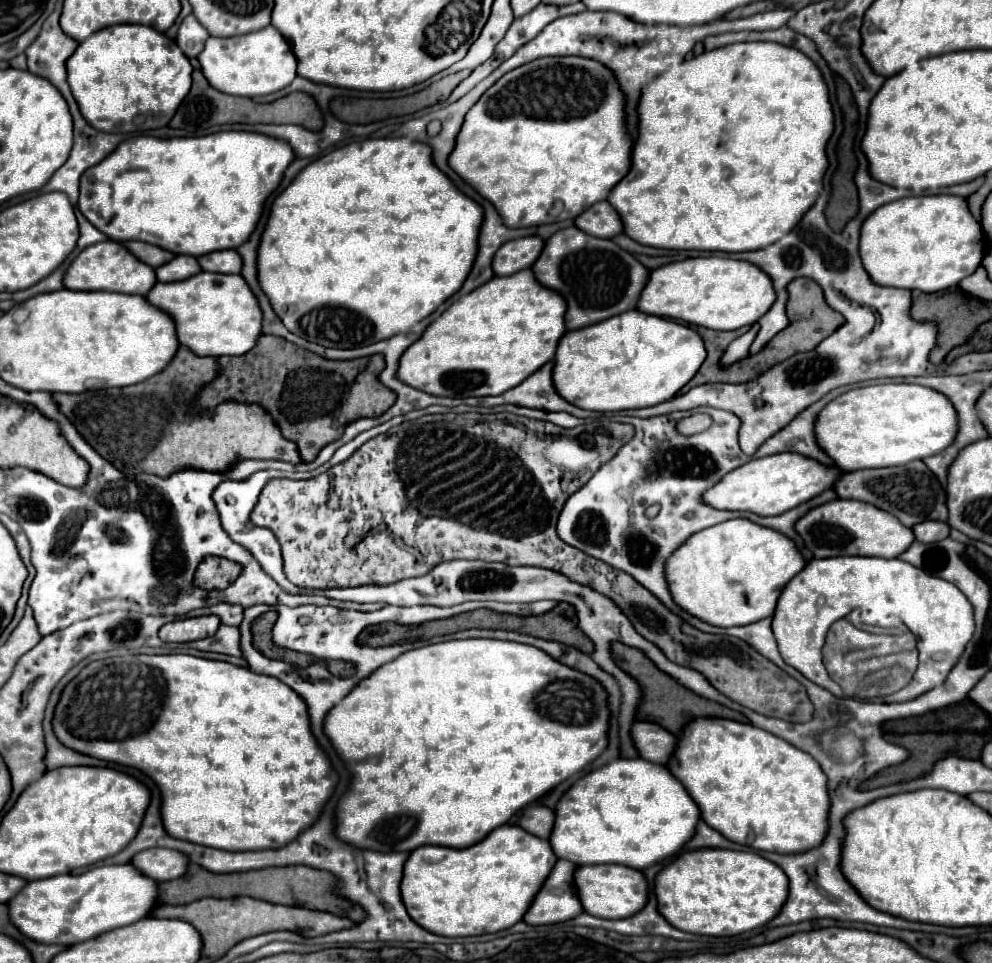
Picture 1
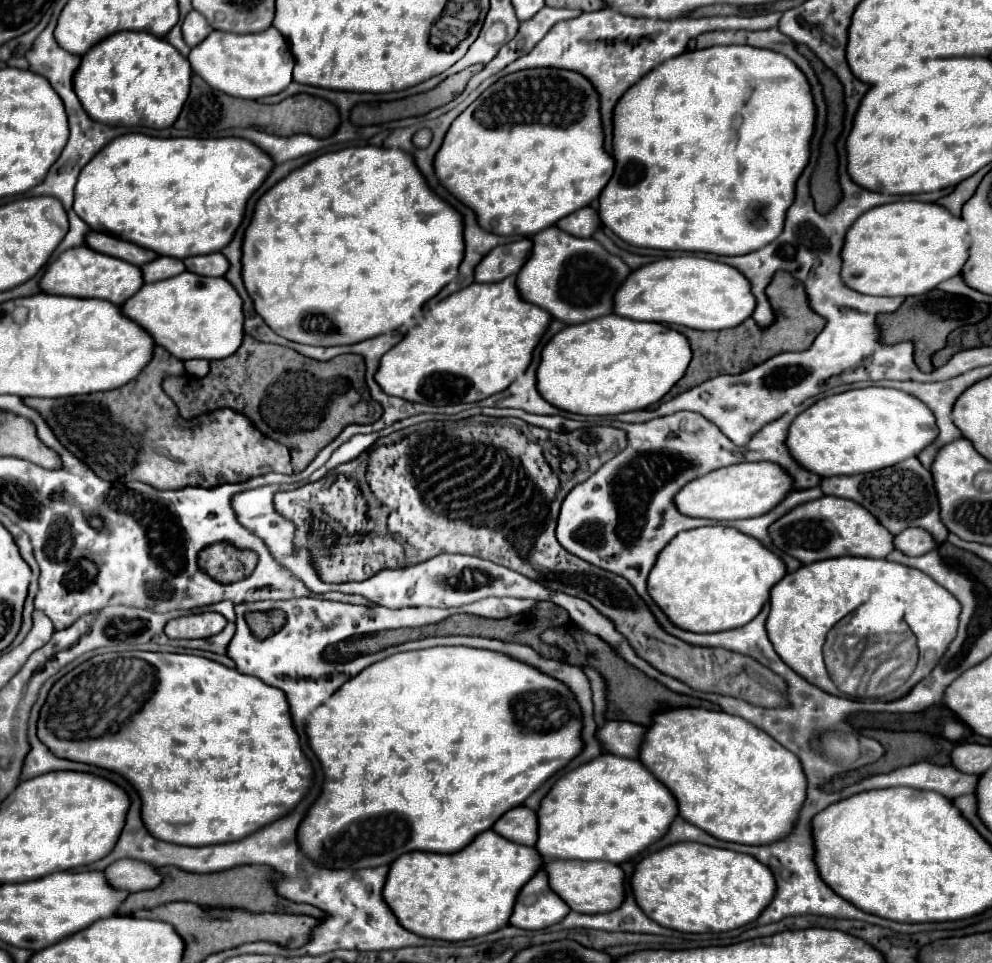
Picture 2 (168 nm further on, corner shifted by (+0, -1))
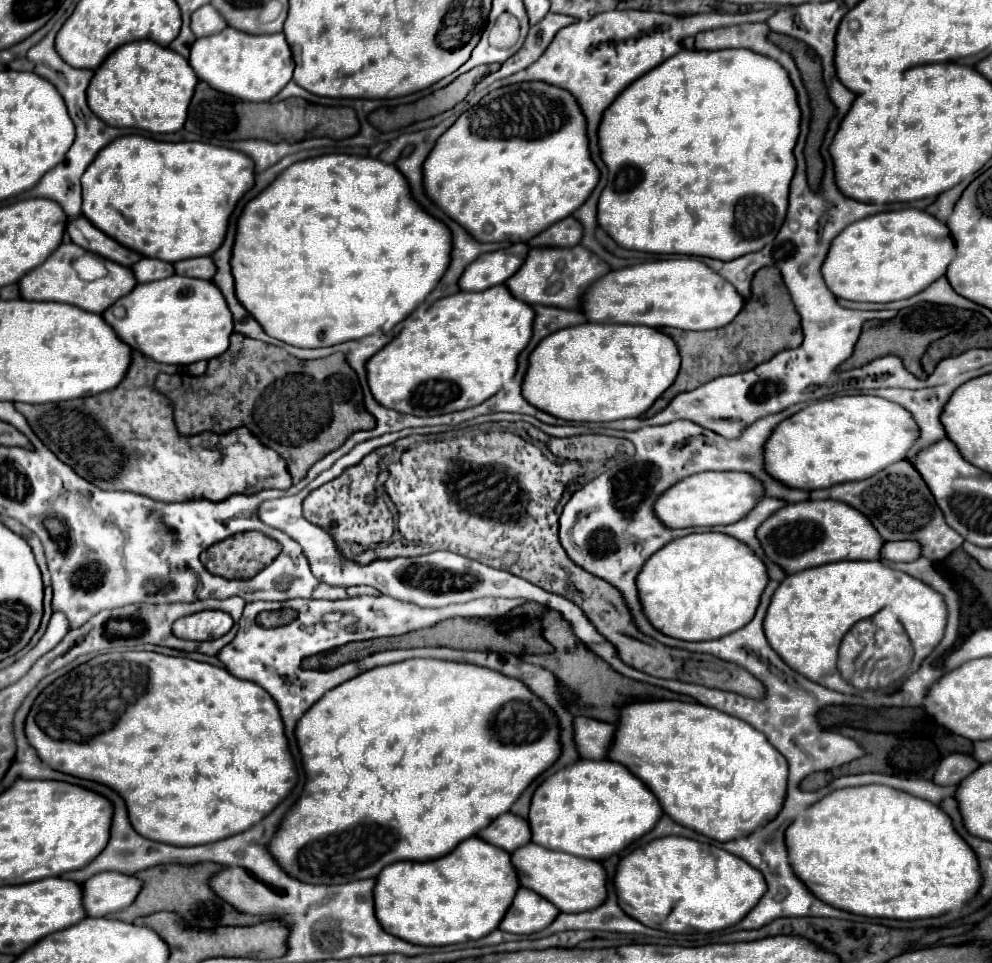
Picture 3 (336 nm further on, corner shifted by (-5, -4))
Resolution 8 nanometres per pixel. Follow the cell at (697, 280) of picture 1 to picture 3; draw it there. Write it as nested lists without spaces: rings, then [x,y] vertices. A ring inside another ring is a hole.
[[[676,258],[612,270],[612,276],[604,276],[604,280],[588,292],[588,312],[584,312],[584,316],[590,322],[716,330],[730,324],[742,308],[744,298],[724,276],[696,258]]]

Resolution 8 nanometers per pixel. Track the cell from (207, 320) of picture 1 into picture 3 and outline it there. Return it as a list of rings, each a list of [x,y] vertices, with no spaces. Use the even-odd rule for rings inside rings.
[[[178,274],[152,284],[136,284],[128,296],[112,304],[112,308],[108,308],[102,316],[134,350],[144,352],[156,362],[178,366],[212,360],[224,354],[234,332],[232,312],[220,288],[216,288],[210,280]]]

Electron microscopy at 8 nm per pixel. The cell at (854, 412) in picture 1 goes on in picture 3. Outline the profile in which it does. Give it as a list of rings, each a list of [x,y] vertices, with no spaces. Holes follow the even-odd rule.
[[[840,396],[834,400],[822,400],[816,404],[806,406],[798,414],[790,416],[788,420],[780,422],[776,432],[768,438],[764,446],[766,468],[772,476],[776,476],[782,484],[802,490],[816,490],[828,488],[832,484],[852,482],[852,480],[866,480],[876,472],[888,468],[888,464],[900,462],[906,458],[906,452],[914,446],[920,436],[920,428],[912,414],[886,398],[880,396]]]

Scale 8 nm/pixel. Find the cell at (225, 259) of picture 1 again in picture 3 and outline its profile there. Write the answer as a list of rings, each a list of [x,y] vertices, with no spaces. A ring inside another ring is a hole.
[[[210,256],[182,260],[182,262],[176,262],[176,274],[196,276],[196,278],[202,278],[202,280],[212,280],[212,276],[216,274],[216,264]]]

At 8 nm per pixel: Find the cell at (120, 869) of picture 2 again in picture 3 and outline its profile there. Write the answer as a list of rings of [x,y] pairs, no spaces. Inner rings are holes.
[[[100,872],[84,882],[84,908],[90,916],[106,916],[134,902],[142,882],[132,874]]]

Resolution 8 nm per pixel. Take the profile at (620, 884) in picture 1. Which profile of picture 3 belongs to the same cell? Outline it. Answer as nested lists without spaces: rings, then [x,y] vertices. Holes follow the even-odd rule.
[[[530,842],[512,852],[512,862],[520,872],[522,886],[528,886],[550,900],[560,908],[560,912],[588,912],[602,906],[608,896],[608,876],[604,866],[596,860],[580,860],[578,856],[568,856],[564,852],[548,852],[546,848]]]

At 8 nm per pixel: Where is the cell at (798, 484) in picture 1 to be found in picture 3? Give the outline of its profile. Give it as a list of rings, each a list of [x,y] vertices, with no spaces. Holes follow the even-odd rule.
[[[700,472],[668,488],[656,502],[656,514],[668,528],[734,524],[764,498],[762,482],[748,472]]]

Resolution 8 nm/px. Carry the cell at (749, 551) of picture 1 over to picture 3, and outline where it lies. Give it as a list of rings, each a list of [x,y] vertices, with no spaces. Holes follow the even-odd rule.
[[[704,532],[704,534],[688,534],[684,538],[672,540],[672,544],[666,544],[644,564],[638,588],[640,588],[640,600],[644,606],[644,612],[656,628],[660,628],[664,634],[680,640],[714,640],[720,636],[726,636],[728,632],[736,632],[752,620],[756,614],[756,608],[760,604],[760,596],[764,588],[768,586],[768,568],[764,562],[740,540],[720,534],[720,532]]]

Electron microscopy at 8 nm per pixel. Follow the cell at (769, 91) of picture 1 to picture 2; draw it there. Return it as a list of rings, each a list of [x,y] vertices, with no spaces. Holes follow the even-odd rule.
[[[731,45],[731,47],[709,47],[687,51],[679,57],[667,59],[657,65],[647,77],[639,79],[635,87],[627,89],[615,105],[615,129],[613,129],[613,159],[615,173],[611,181],[605,185],[599,195],[599,219],[605,227],[609,227],[619,239],[637,247],[653,247],[667,251],[701,251],[713,255],[743,255],[763,245],[771,243],[783,231],[785,213],[795,199],[795,181],[809,161],[809,141],[815,125],[815,105],[811,87],[805,75],[795,67],[795,63],[771,49],[757,49],[747,45]]]

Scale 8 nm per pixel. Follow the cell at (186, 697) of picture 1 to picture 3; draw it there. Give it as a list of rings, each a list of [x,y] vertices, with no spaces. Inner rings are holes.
[[[108,652],[108,654],[94,656],[86,664],[80,664],[66,676],[60,676],[58,680],[54,680],[36,698],[26,720],[26,732],[36,752],[40,752],[40,758],[50,768],[114,788],[126,800],[126,806],[130,812],[128,816],[136,832],[140,832],[144,838],[166,842],[172,846],[200,846],[200,844],[212,844],[212,842],[236,836],[256,826],[260,820],[264,820],[264,816],[268,816],[282,800],[286,800],[292,788],[298,784],[296,760],[288,748],[288,738],[284,736],[284,722],[282,722],[280,710],[274,698],[262,686],[240,680],[232,676],[226,668],[212,666],[206,662],[196,662],[182,656],[164,656],[156,652]],[[68,722],[96,722],[96,734],[80,734],[78,730],[68,728]]]

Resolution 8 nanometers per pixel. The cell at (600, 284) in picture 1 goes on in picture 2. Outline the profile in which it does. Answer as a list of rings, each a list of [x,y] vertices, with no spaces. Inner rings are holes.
[[[547,227],[537,235],[533,235],[531,257],[527,259],[527,265],[523,265],[523,269],[517,275],[517,291],[521,299],[525,299],[527,303],[543,307],[565,325],[575,325],[575,323],[585,323],[609,315],[613,311],[613,293],[629,273],[631,269],[619,257],[607,253],[595,239],[579,239],[563,233],[557,227]]]

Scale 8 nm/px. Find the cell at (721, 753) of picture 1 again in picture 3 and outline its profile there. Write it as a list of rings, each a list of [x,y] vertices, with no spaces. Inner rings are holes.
[[[650,700],[650,702],[636,702],[636,704],[628,704],[628,708],[624,708],[624,712],[620,712],[620,722],[618,722],[620,732],[616,732],[616,744],[612,744],[612,760],[628,766],[628,770],[638,776],[644,784],[648,784],[648,788],[656,794],[656,798],[660,800],[664,814],[668,814],[674,822],[696,830],[698,834],[704,834],[712,840],[718,842],[728,842],[728,840],[736,840],[736,838],[744,838],[750,836],[752,832],[756,832],[758,828],[762,828],[766,822],[774,820],[780,810],[782,804],[786,800],[786,790],[788,790],[788,760],[776,750],[772,748],[772,744],[766,740],[766,736],[762,732],[758,732],[756,728],[752,728],[748,722],[738,720],[726,712],[718,712],[716,708],[708,708],[696,702],[680,702],[680,700]]]

